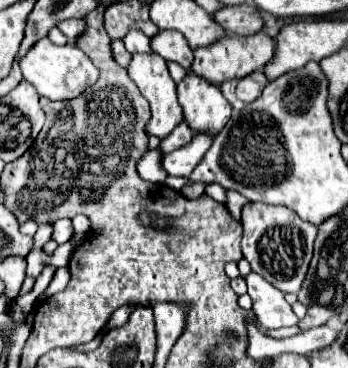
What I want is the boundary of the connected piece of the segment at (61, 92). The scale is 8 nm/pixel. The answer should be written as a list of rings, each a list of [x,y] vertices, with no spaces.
[[[48,38],[32,46],[32,50],[20,60],[20,68],[24,80],[30,82],[36,88],[36,92],[48,100],[72,100],[80,96],[88,86],[92,86],[100,76],[98,68],[78,46],[74,44],[56,46]]]

